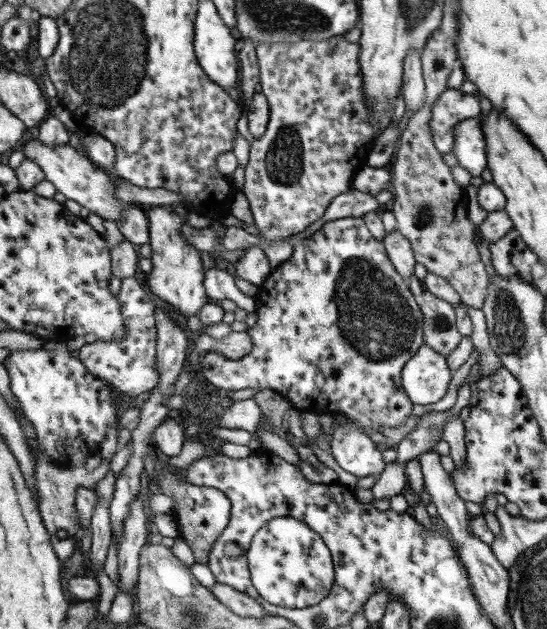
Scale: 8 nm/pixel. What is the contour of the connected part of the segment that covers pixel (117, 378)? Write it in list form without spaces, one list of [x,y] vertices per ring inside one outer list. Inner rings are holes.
[[[135,277],[122,281],[118,293],[125,318],[126,336],[122,340],[112,342],[95,341],[83,344],[79,358],[93,375],[105,380],[123,397],[141,395],[152,391],[160,382],[158,370],[158,319],[156,298],[148,291],[145,284],[139,283]]]

